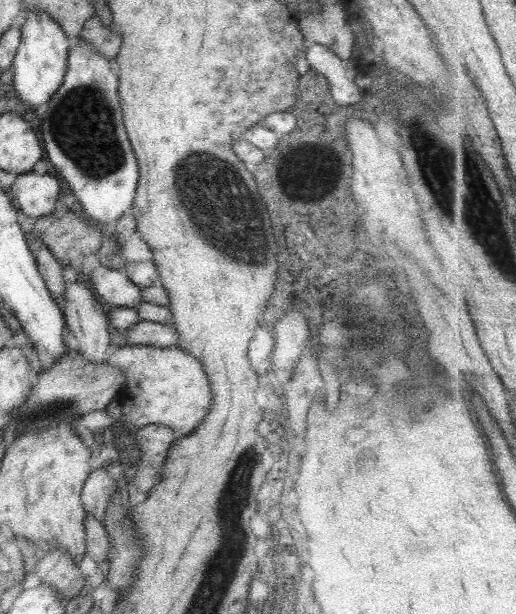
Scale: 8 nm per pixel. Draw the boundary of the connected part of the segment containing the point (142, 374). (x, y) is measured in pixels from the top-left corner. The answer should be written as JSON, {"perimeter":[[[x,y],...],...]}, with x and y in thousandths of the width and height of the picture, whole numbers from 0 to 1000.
{"perimeter":[[[248,564],[227,567],[207,583],[227,596],[238,612],[233,635],[236,697],[258,704],[285,692],[326,695],[337,713],[360,710],[388,691],[407,661],[407,630],[388,591],[343,564],[298,567],[295,564]]]}

